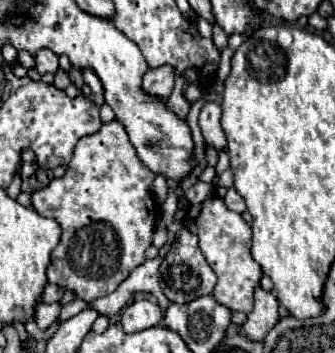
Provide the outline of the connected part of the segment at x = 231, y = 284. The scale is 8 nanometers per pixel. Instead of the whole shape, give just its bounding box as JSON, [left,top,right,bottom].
[188,196,262,314]

